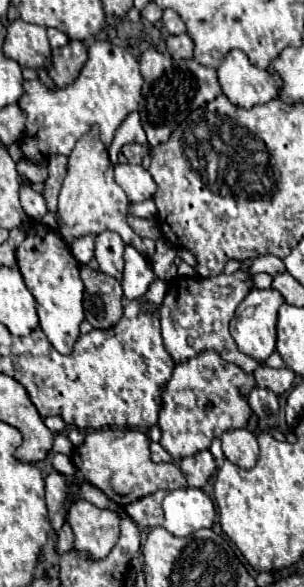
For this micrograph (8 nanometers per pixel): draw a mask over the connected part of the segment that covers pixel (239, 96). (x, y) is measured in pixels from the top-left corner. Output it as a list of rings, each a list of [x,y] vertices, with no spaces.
[[[232,49],[218,67],[222,93],[238,107],[250,109],[278,97],[278,79],[254,67],[240,49]]]

